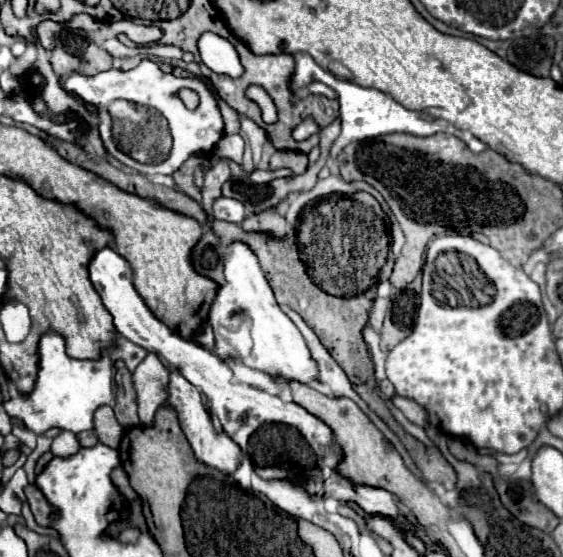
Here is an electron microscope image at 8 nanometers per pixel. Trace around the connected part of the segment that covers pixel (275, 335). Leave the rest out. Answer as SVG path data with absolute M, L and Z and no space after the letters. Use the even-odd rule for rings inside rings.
M233 243L225 249L225 279L227 289L217 291L207 319L215 335L213 353L221 361L239 359L249 369L257 369L285 381L299 381L305 385L315 381L319 371L303 335L277 305L257 257L245 243Z

